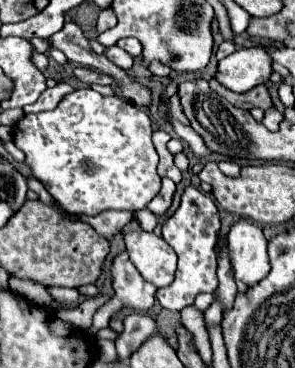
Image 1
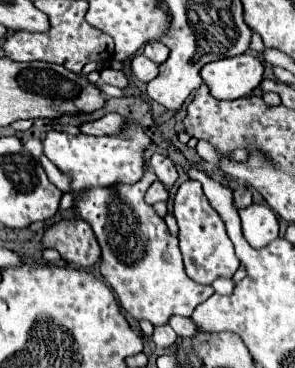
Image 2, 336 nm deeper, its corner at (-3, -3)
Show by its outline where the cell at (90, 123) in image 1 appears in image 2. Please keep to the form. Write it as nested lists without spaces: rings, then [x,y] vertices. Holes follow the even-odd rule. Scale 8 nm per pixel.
[[[127,120],[119,134],[107,136],[85,136],[85,134],[65,134],[49,130],[45,134],[43,146],[45,156],[71,180],[71,194],[81,194],[87,188],[109,188],[115,184],[133,184],[139,182],[147,166],[147,148],[151,140],[135,120]]]

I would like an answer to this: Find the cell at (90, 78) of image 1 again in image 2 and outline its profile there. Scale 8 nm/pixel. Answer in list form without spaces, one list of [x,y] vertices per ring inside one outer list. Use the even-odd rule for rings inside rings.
[[[105,68],[105,70],[101,70],[101,82],[105,82],[105,84],[111,84],[111,86],[117,86],[117,88],[125,88],[129,82],[127,82],[127,78],[125,78],[125,74],[123,72],[119,72],[119,70],[113,70],[113,68]]]

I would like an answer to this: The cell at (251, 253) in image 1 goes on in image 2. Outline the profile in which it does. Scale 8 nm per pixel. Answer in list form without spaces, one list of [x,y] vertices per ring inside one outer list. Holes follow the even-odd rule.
[[[251,204],[249,208],[239,210],[243,236],[253,248],[263,248],[279,236],[277,216],[269,206]]]

